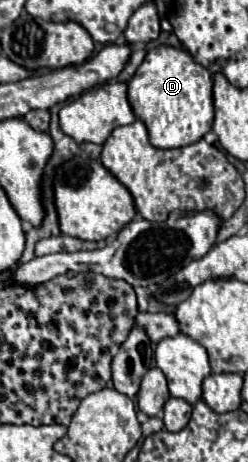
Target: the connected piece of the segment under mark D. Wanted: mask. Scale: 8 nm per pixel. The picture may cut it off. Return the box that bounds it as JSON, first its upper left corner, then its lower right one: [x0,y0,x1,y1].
[127,46,213,148]

